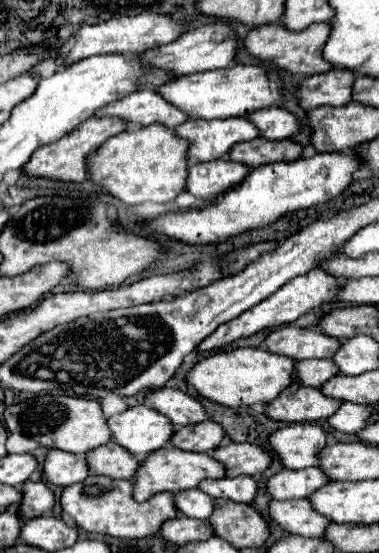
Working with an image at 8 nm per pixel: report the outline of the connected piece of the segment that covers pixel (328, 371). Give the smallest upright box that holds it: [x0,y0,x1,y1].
[293,360,339,388]

